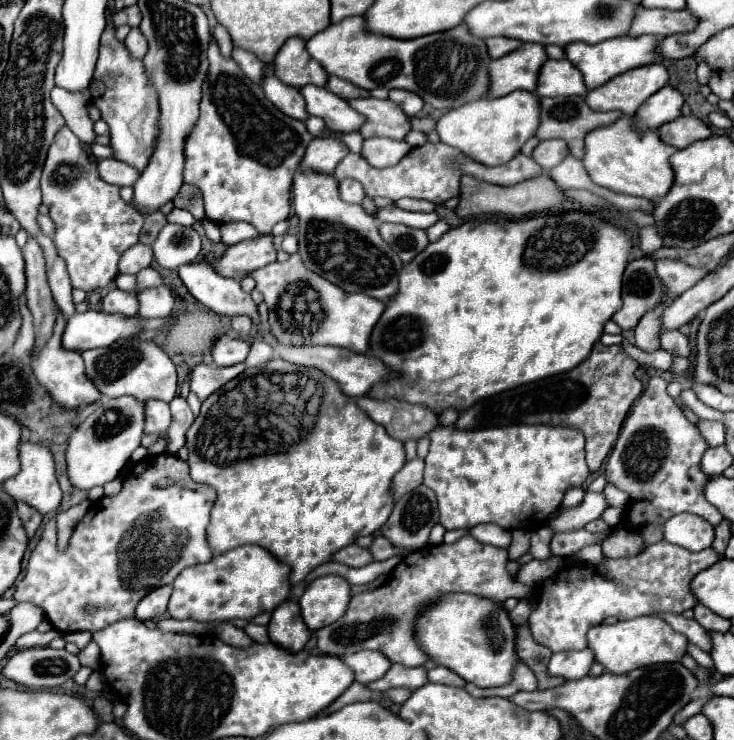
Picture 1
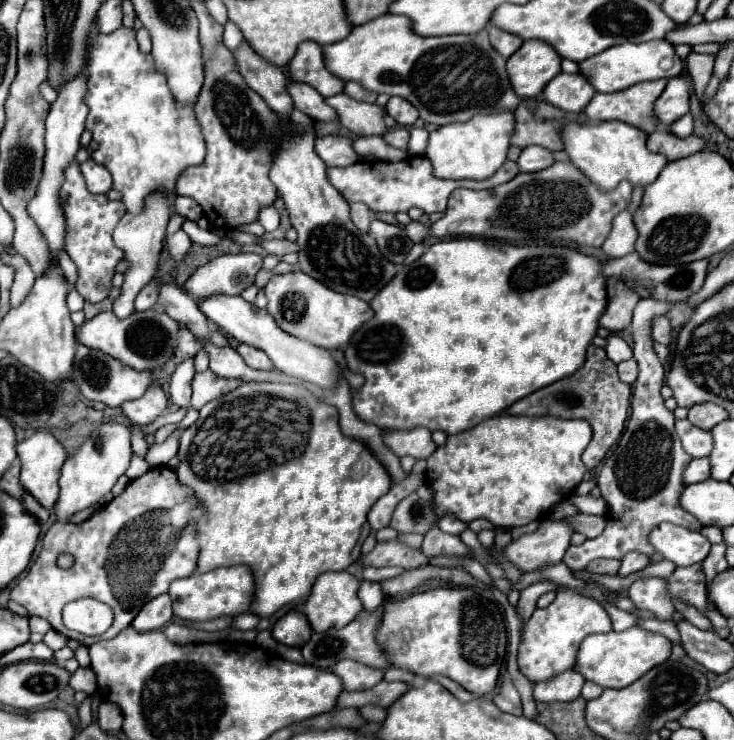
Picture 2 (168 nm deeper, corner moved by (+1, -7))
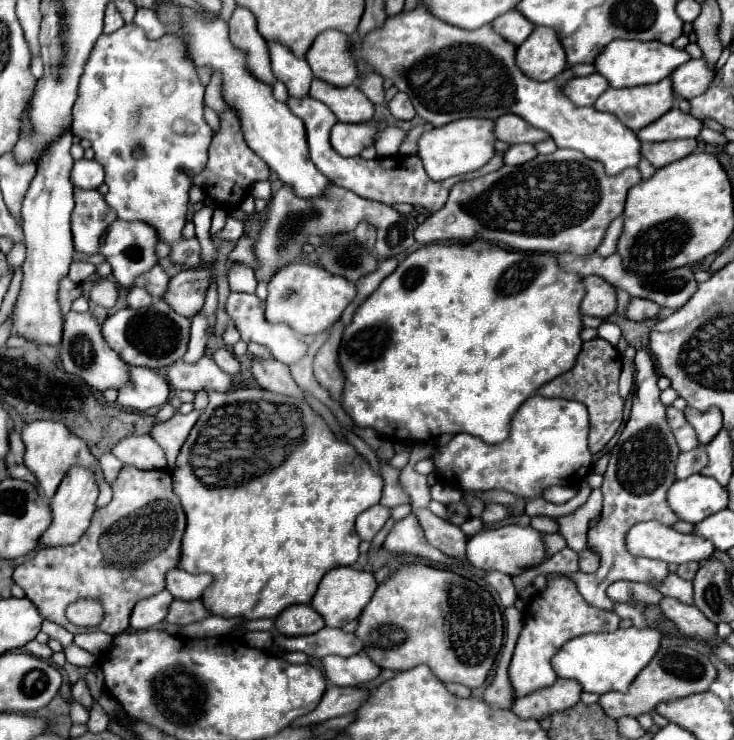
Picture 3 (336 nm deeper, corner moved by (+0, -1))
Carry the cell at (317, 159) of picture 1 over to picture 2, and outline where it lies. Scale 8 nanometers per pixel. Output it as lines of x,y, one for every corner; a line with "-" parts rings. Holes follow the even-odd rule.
321,136
315,140
315,152
327,166
351,166
359,160
347,136

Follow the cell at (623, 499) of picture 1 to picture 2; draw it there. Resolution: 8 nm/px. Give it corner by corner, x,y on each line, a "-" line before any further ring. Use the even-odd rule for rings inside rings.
573,494
569,498
569,502
583,514
597,514
597,516
605,516
607,514
607,504
605,500
601,498
593,498
593,496
579,496
579,494

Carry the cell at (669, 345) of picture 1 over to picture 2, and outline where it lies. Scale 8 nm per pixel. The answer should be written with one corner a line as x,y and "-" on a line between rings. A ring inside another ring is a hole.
657,316
657,320
651,322
651,334
657,342
669,346
671,344
671,334
673,334
669,320
665,316

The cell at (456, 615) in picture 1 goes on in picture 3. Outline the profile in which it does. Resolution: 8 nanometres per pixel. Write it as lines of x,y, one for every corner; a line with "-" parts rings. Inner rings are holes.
424,564
400,566
384,584
380,584
376,588
376,594
364,608
360,626
356,630
356,636
364,642
364,652
380,668
404,672
426,664
444,684
460,682
468,688
478,688
486,682
488,672
492,670
496,654
502,646
502,634
502,614
490,592
456,572
436,570

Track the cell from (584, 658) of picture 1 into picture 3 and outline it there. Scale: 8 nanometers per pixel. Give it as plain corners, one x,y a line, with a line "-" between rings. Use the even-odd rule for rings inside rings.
558,678
552,686
546,686
542,690
536,690
534,694
522,696
514,702
512,712
516,712
520,718
542,718
550,712
566,710
580,702
582,686
576,680

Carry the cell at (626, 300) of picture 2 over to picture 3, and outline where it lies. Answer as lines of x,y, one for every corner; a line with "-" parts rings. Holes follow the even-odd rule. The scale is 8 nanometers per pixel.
588,276
584,278
586,296
580,304
582,314
596,316
596,318
608,318
616,312
616,290
600,276

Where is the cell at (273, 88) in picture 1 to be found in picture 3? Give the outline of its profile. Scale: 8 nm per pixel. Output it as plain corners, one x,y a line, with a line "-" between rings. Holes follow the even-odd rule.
236,8
228,26
230,26
230,42
246,54
248,72
260,82
274,86
276,76
270,70
268,44
264,42
264,38
260,38
252,12
244,8

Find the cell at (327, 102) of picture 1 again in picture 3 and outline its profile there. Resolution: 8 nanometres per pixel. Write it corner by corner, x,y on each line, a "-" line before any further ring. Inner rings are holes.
276,42
268,44
268,48
274,76
286,84
292,98
306,98
310,94
310,84
314,80
308,62
292,56
286,46
280,46

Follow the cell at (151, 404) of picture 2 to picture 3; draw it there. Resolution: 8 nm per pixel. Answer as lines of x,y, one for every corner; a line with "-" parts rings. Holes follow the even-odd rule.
132,368
132,378
128,386
120,388
118,404
128,410
148,412
166,404
170,386
168,382
152,368

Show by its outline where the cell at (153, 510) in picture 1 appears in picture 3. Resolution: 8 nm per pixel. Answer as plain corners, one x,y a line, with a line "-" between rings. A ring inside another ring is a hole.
122,466
116,482
112,484
112,490
114,490
112,502
94,512
88,530
80,536
80,540
76,544
40,548
34,558
20,564
12,574
14,584
18,584
26,592
26,598
30,602
34,602
34,606
38,608
42,618
52,620
52,622
64,626
68,632
74,632
74,634
80,634
82,630
78,626
70,624
64,616
64,608
70,602
74,602
82,596
98,598
104,604
106,616
104,616
102,624
94,630
106,632
110,636
122,634
124,630
128,630
132,608
140,600
162,592
166,588
166,572
180,564
182,536
184,536
184,530
186,530
186,514
182,510
180,498
174,494
170,470
168,468
138,470
134,466

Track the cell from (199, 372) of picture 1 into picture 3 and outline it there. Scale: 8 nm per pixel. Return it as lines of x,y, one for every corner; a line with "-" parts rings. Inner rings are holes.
204,356
194,366
184,366
184,362
176,362
168,368
168,380
176,390
192,390
196,392
232,392
236,390
236,382
230,374
222,372
212,358

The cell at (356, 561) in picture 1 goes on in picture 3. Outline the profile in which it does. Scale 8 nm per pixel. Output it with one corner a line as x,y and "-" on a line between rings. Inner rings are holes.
412,514
394,524
394,528
390,530
382,548
386,552
394,554
394,556
416,556
416,558
424,558
424,560
430,560
430,562
440,562
440,564
446,564
446,566
466,568
464,562
448,558
438,548
430,546
424,538
424,532
422,532
416,516
412,516

